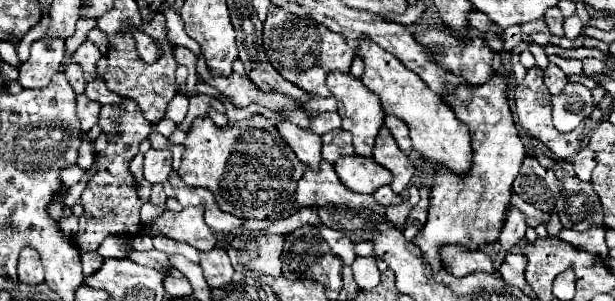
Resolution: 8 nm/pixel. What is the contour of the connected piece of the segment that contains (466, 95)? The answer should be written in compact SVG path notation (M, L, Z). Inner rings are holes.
M493 75L491 81L487 81L483 85L459 87L449 97L447 105L455 111L457 119L469 127L471 145L473 145L473 169L463 177L455 177L453 173L445 171L443 167L437 169L435 185L431 189L429 219L419 229L419 233L413 237L413 243L423 251L425 259L433 267L433 271L445 269L445 265L441 265L441 257L437 257L437 249L441 249L441 245L465 245L465 249L481 249L485 245L497 243L497 237L501 235L501 229L505 225L507 207L511 205L511 197L513 197L511 185L513 185L513 179L517 177L521 163L525 159L525 147L517 135L515 121L509 111L509 103L507 103L507 95L505 95L505 81L499 75Z

